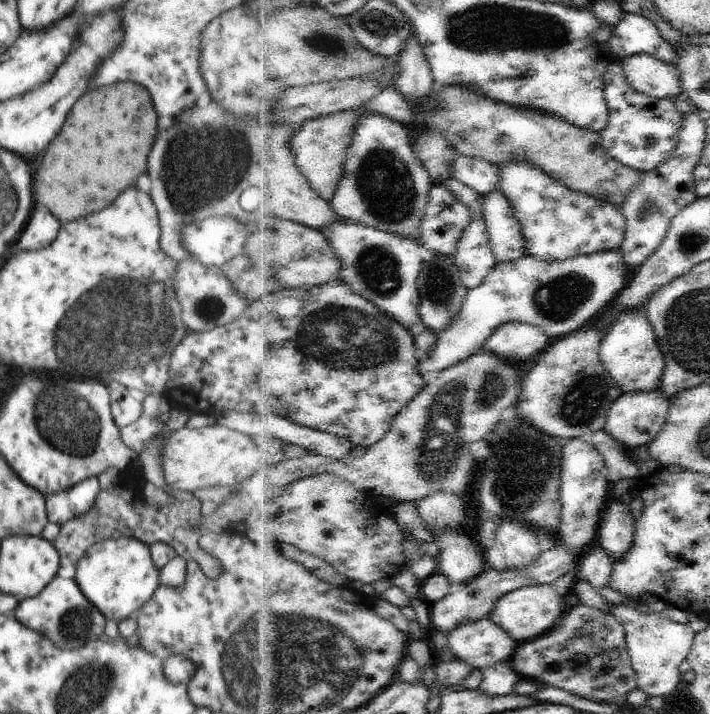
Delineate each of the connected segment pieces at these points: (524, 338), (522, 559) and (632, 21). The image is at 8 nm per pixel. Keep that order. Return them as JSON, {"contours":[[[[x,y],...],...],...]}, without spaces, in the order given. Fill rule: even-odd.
{"contours":[[[[509,322],[501,326],[488,340],[482,352],[496,354],[498,358],[511,359],[512,363],[526,362],[536,354],[548,350],[553,339],[545,328],[526,324],[526,322]],[[520,360],[520,362],[518,362]]],[[[506,520],[500,522],[500,530],[496,534],[496,546],[490,550],[487,560],[488,569],[522,570],[536,564],[545,553],[540,540],[528,524]]],[[[626,12],[622,22],[615,28],[614,36],[610,38],[610,46],[622,62],[628,56],[642,52],[653,53],[672,64],[678,65],[680,62],[678,50],[662,36],[658,26],[642,14]]]]}

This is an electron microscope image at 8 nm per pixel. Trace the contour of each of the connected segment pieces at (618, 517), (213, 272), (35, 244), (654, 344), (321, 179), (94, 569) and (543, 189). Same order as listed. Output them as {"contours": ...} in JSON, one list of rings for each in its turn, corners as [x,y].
{"contours":[[[[611,501],[600,529],[599,543],[606,548],[614,562],[622,560],[632,548],[637,531],[637,520],[630,505]]],[[[192,259],[178,263],[174,286],[181,308],[182,324],[188,333],[208,332],[213,327],[224,326],[240,318],[249,305],[248,300],[240,296],[234,285],[230,284],[230,280],[222,274],[221,268],[211,267]]],[[[35,208],[23,228],[22,236],[17,241],[18,249],[22,251],[40,250],[50,246],[60,232],[60,222],[46,208]]],[[[647,309],[630,310],[624,312],[616,322],[610,334],[605,336],[605,343],[601,348],[601,355],[614,376],[614,380],[622,386],[624,394],[632,392],[656,392],[663,387],[663,379],[667,369],[667,358],[662,350],[661,337],[658,336],[657,328],[654,328]]],[[[346,111],[322,116],[310,120],[305,126],[298,128],[292,136],[290,144],[293,144],[298,166],[304,170],[314,188],[330,202],[334,202],[338,187],[345,180],[347,171],[345,164],[348,162],[350,148],[353,147],[363,116],[360,111]]],[[[121,536],[90,546],[76,564],[75,581],[82,594],[94,604],[106,620],[134,617],[159,587],[159,569],[154,566],[149,546],[140,540]]],[[[510,162],[502,168],[502,191],[513,201],[518,220],[525,229],[530,253],[550,262],[565,261],[578,256],[592,256],[622,248],[629,234],[625,212],[610,202],[599,201],[568,188],[534,162]]]]}

